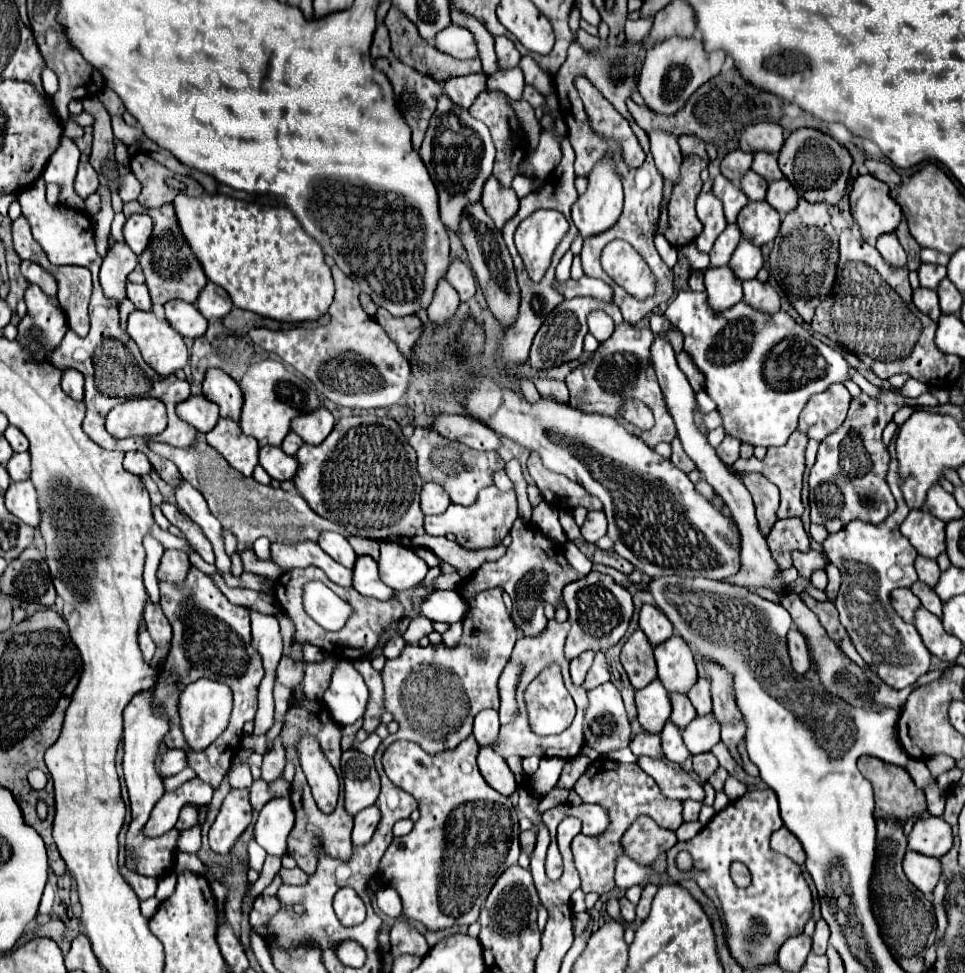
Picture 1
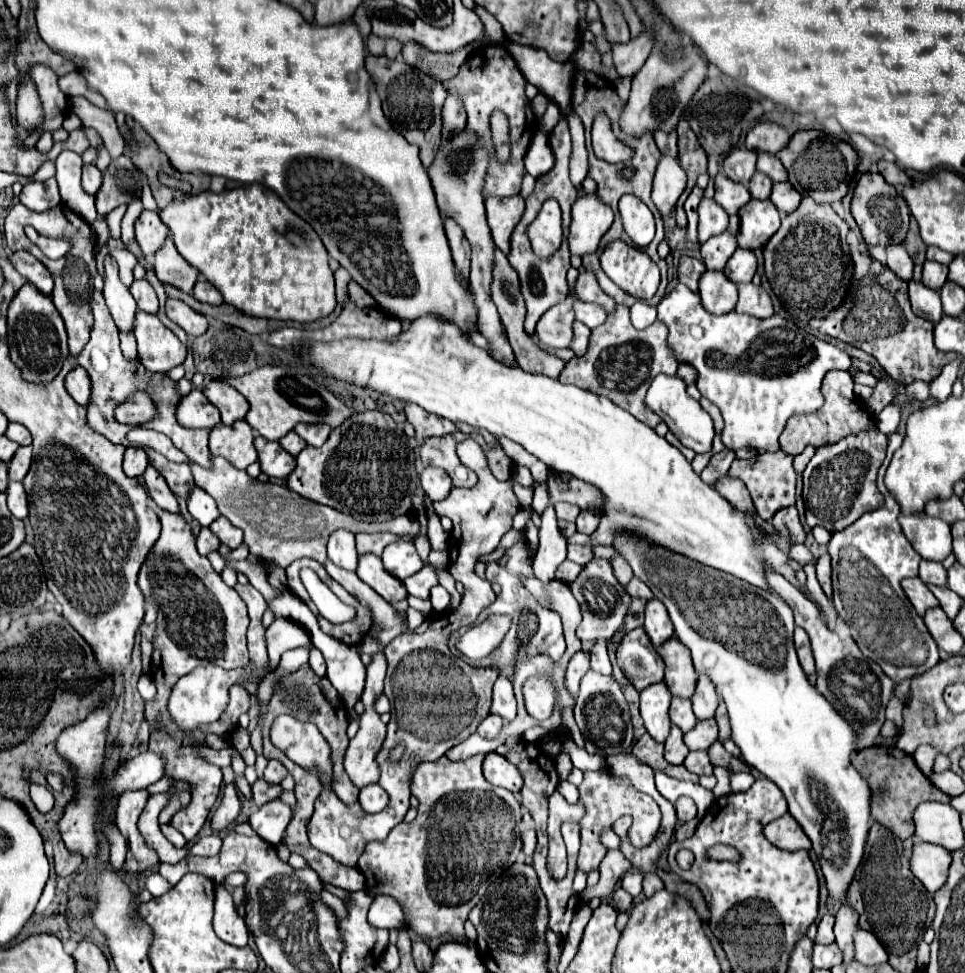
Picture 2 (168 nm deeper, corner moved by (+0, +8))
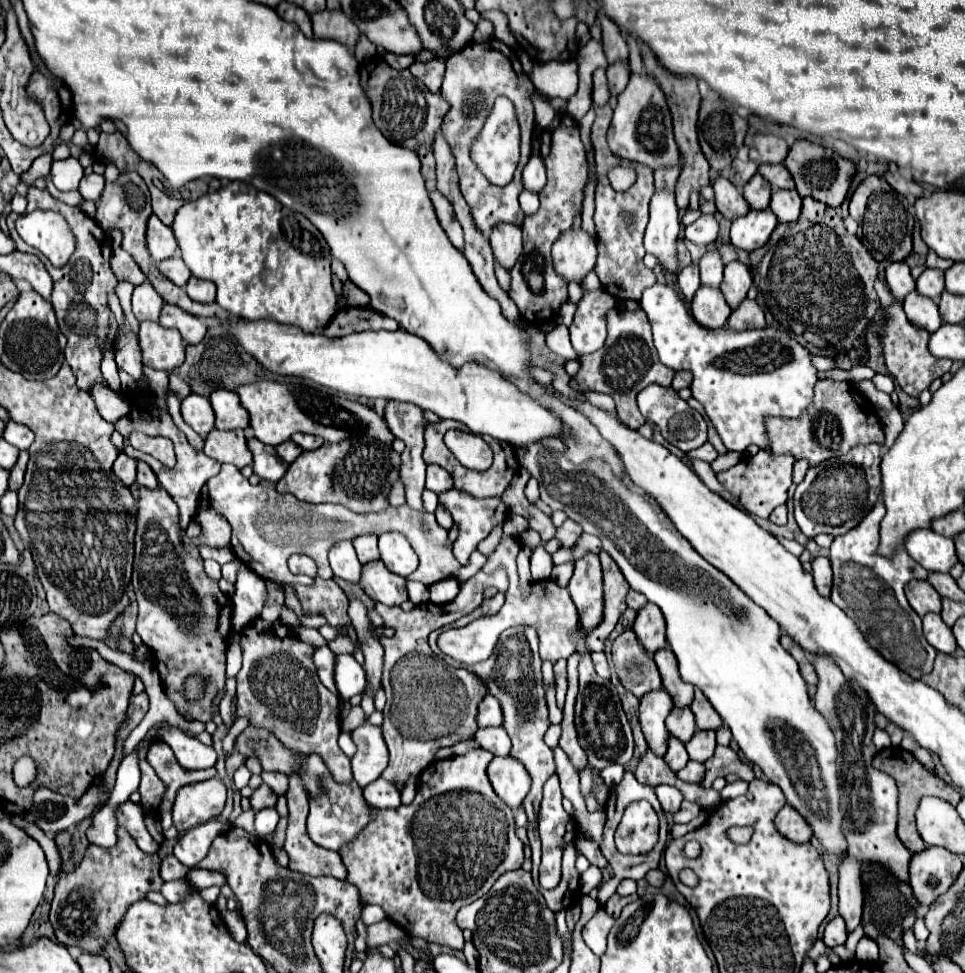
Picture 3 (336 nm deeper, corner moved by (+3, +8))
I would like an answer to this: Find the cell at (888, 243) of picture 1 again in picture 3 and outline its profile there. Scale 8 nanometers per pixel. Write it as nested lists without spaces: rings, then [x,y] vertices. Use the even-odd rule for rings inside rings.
[[[890,263],[886,267],[886,283],[898,301],[904,301],[904,297],[916,289],[916,281],[906,263]]]

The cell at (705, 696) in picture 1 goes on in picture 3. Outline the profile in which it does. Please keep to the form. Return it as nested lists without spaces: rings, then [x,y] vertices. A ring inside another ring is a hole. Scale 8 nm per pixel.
[[[696,691],[696,697],[694,697],[690,709],[696,715],[698,729],[716,731],[718,727],[722,727],[722,719],[718,719],[718,715],[714,715],[714,707],[710,707],[710,703],[706,703],[706,697],[700,691]]]

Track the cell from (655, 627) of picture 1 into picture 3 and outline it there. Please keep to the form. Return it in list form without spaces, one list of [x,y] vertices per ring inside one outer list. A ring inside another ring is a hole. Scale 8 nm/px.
[[[646,603],[638,611],[636,621],[632,625],[632,631],[636,633],[636,637],[640,639],[640,643],[644,645],[648,655],[654,655],[656,651],[668,647],[666,635],[664,635],[662,611],[658,611],[658,607],[654,607],[652,603]]]

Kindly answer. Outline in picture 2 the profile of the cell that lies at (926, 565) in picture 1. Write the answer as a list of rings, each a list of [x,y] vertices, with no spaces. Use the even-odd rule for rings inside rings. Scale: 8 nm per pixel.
[[[921,561],[921,567],[919,567],[919,577],[925,581],[925,583],[931,583],[931,585],[947,585],[947,571],[941,563],[937,561]]]

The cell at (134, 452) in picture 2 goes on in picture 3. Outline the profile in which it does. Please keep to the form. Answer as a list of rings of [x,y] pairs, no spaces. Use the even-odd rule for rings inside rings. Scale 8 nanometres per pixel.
[[[118,455],[118,459],[114,461],[114,467],[112,467],[114,475],[126,485],[130,487],[134,481],[136,481],[136,461],[128,455]]]

